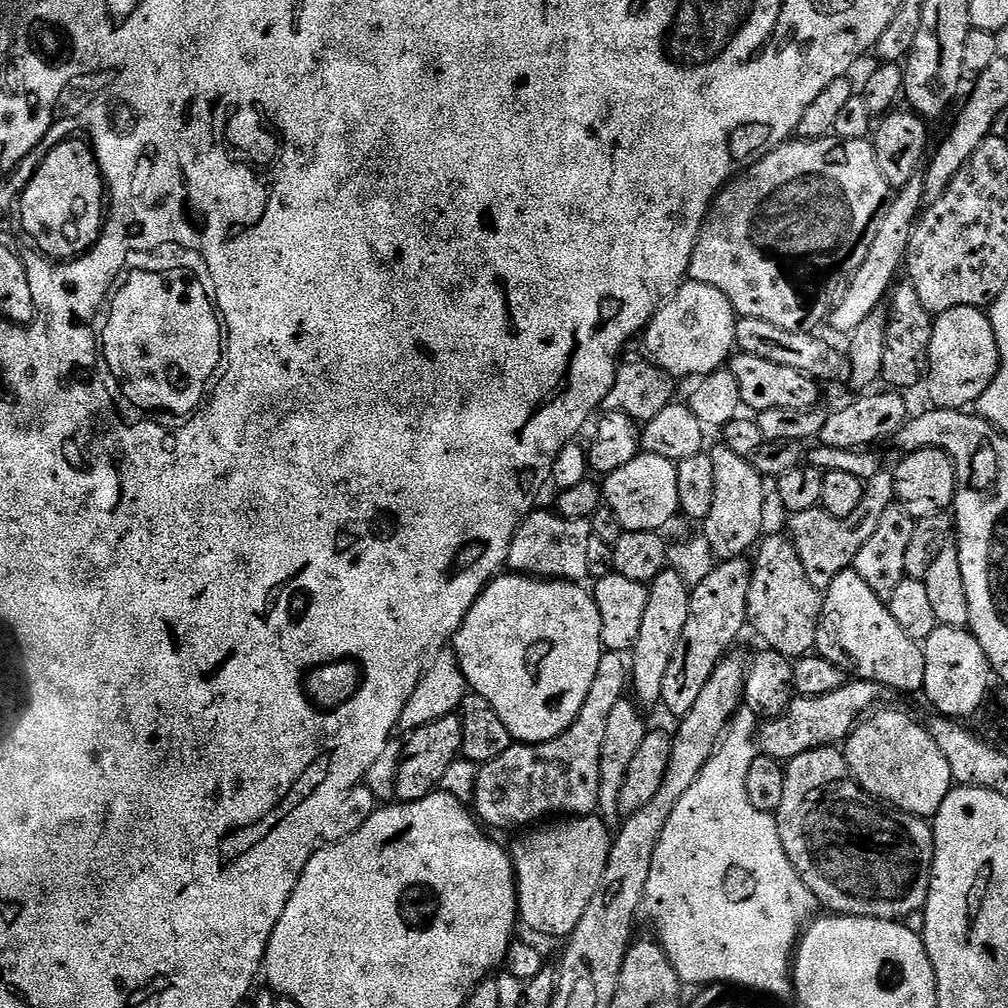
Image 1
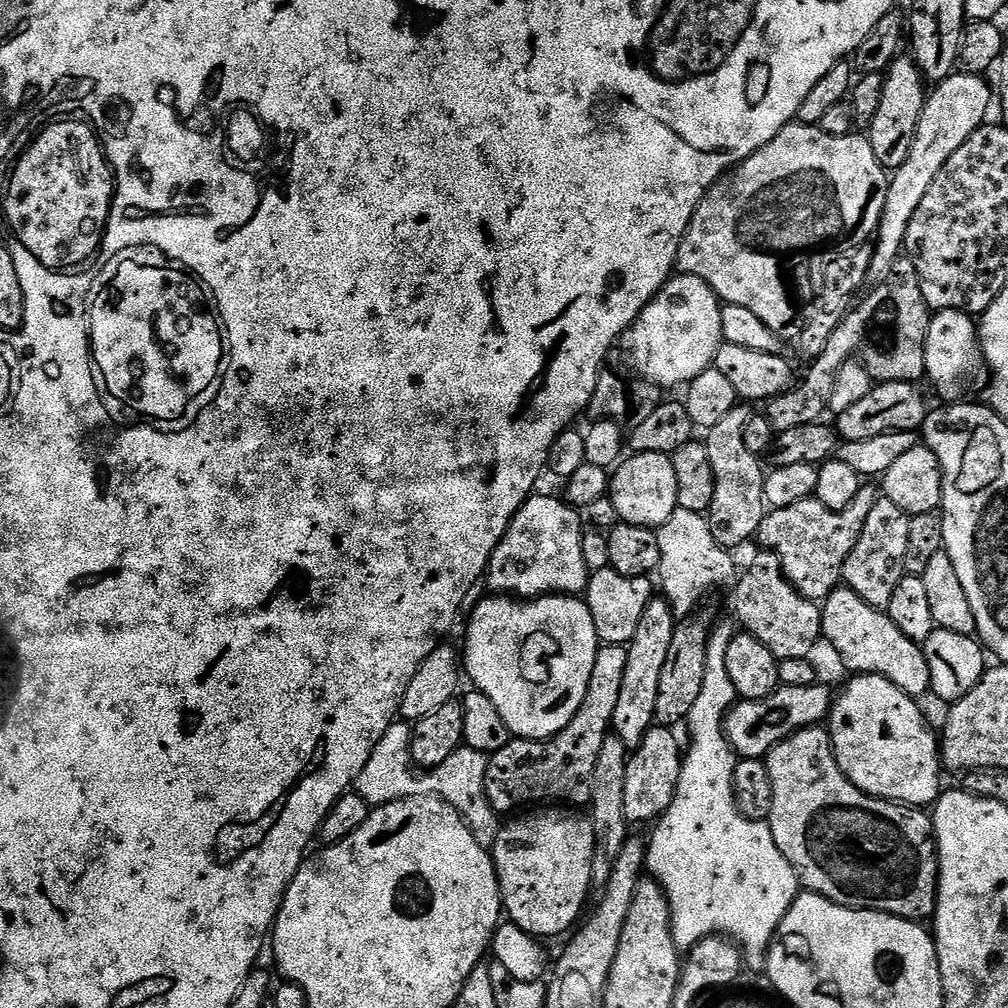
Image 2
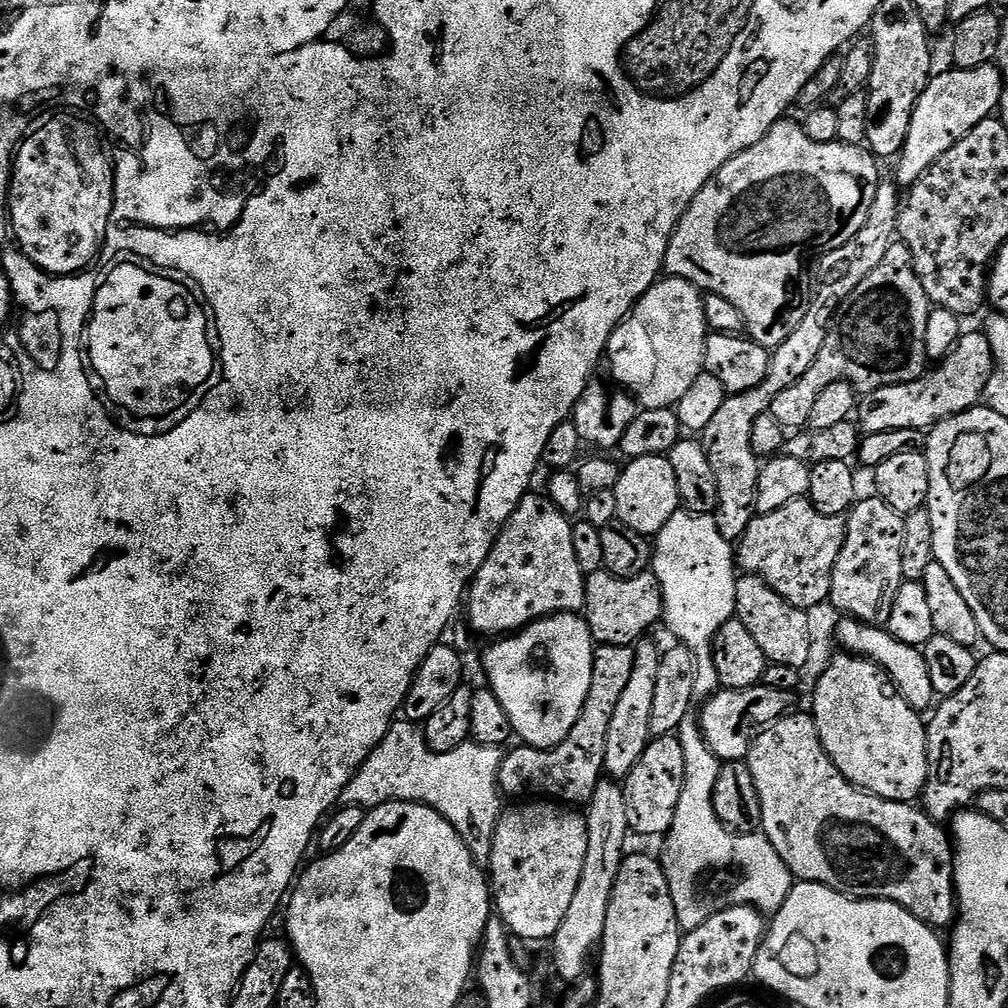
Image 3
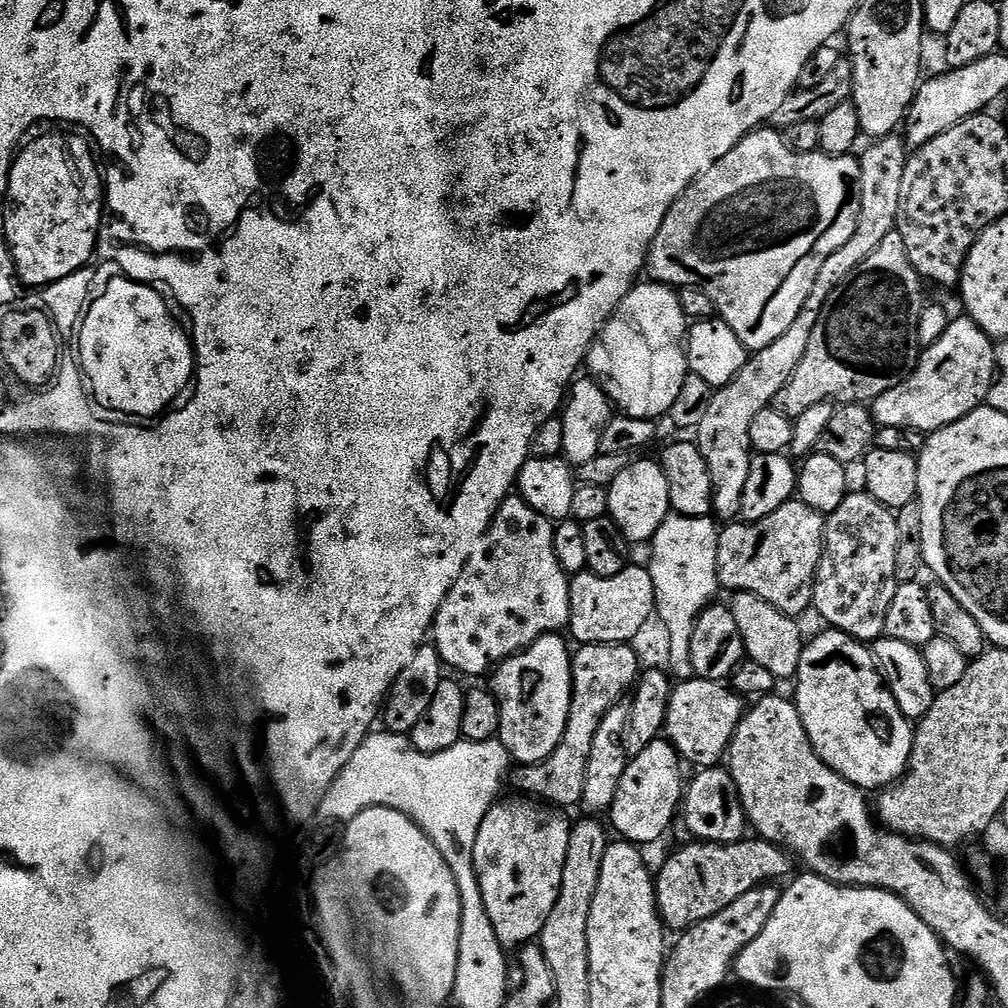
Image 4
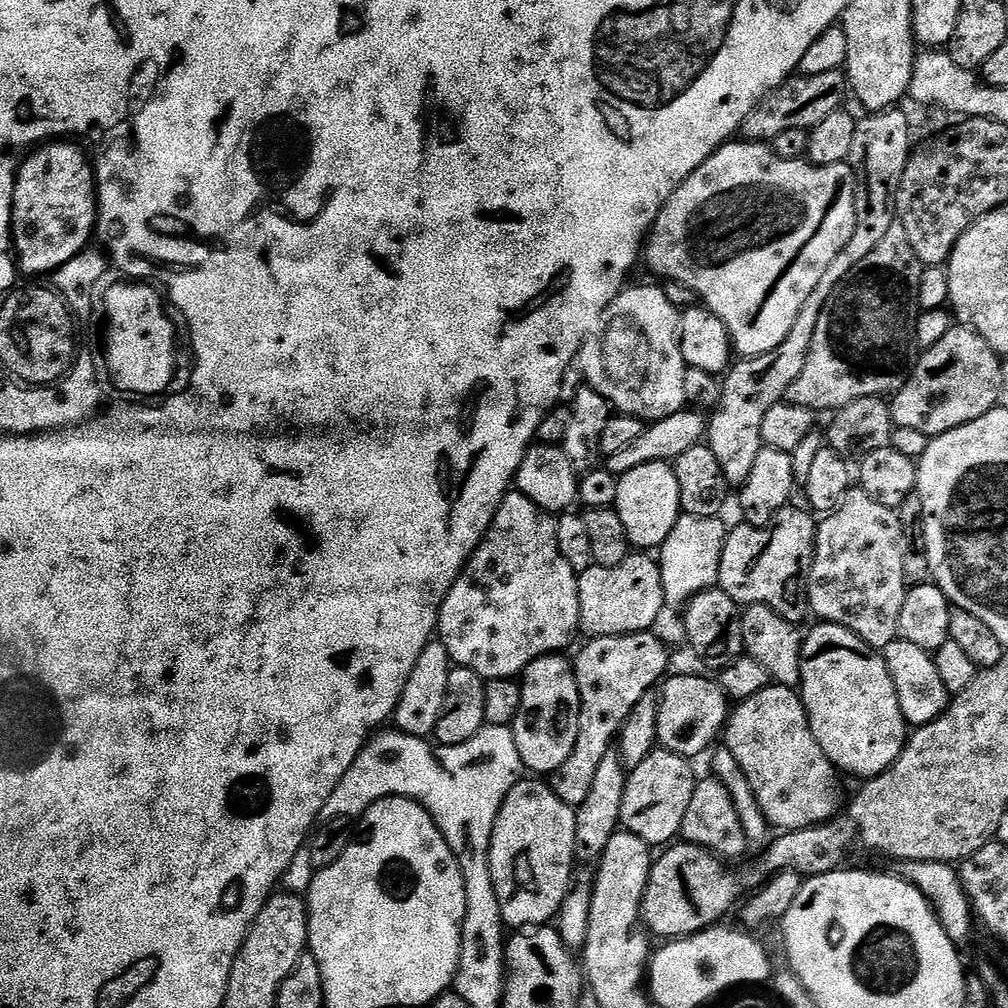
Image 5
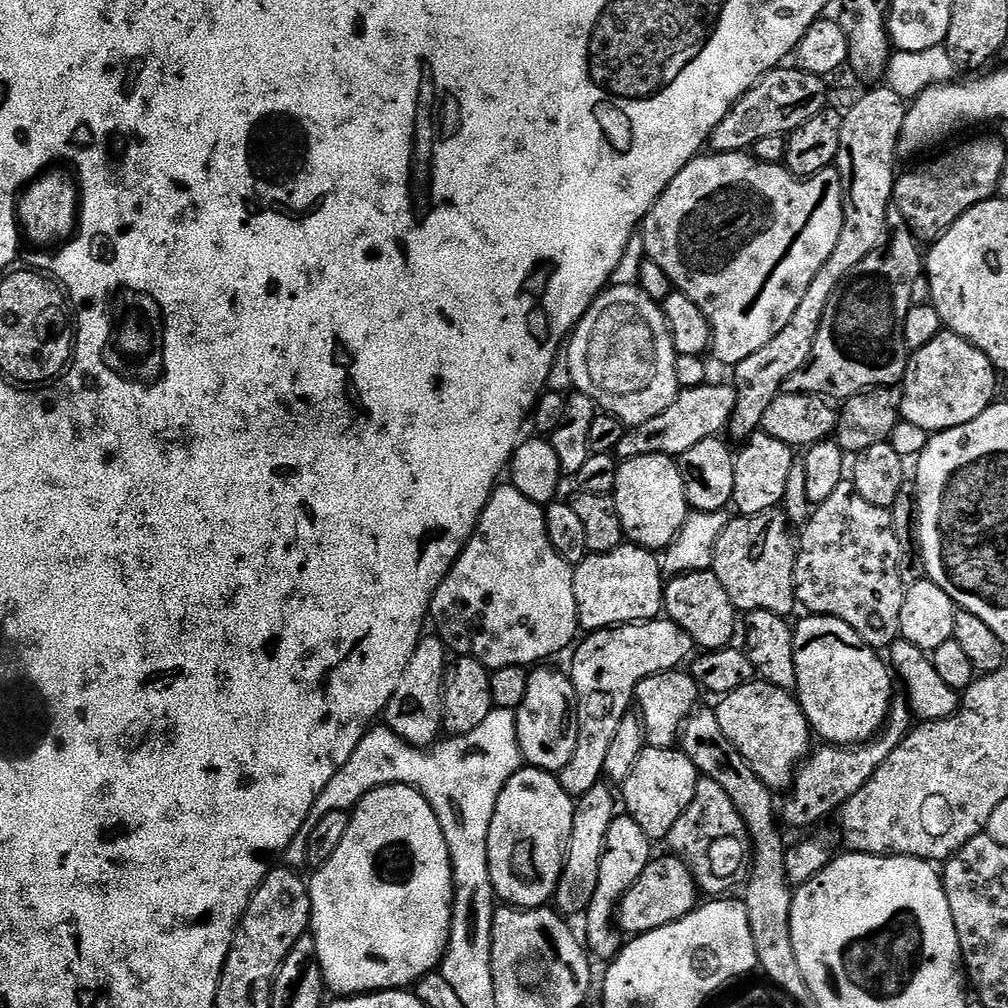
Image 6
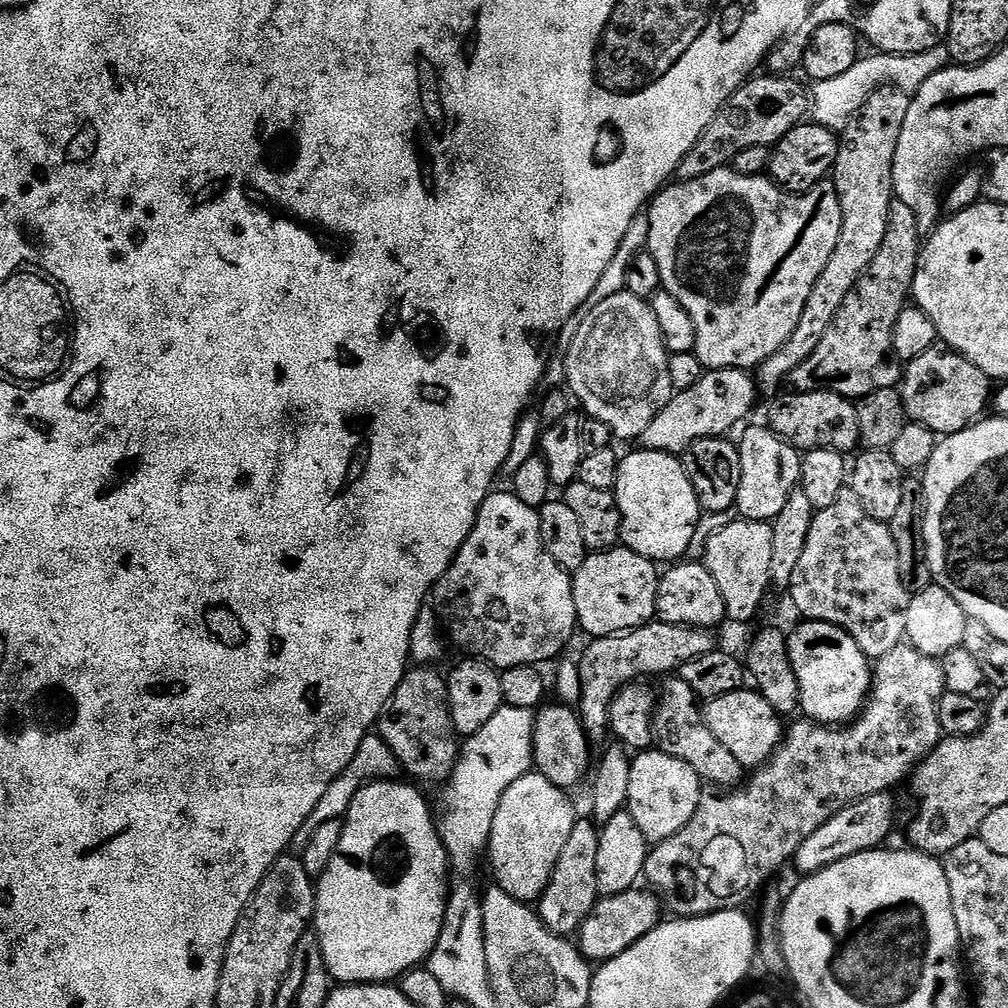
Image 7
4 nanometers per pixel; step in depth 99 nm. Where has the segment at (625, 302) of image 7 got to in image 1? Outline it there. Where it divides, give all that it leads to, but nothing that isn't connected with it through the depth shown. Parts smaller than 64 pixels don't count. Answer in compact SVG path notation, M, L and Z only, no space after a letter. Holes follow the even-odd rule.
M685 282L668 297L648 321L648 352L652 363L673 378L703 378L729 363L736 348L736 321L732 303L714 286Z

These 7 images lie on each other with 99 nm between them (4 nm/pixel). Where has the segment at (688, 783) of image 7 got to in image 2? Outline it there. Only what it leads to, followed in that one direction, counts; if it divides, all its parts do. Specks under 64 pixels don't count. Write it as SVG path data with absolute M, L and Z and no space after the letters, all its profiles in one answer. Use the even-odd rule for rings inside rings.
M653 726L646 738L629 755L626 766L625 805L626 818L629 825L648 824L659 821L665 810L674 802L674 794L678 790L678 778L684 765L682 740L671 728Z

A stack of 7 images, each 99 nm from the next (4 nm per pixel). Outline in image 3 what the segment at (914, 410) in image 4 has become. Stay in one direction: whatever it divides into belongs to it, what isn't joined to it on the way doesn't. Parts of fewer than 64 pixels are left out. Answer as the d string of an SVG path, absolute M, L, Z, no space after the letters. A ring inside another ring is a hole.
M965 331L953 346L951 354L945 356L933 368L936 368L933 372L932 369L925 371L924 376L914 382L886 386L882 390L867 393L858 404L859 427L867 434L882 434L886 430L910 430L911 428L931 430L935 424L940 424L948 416L962 414L966 410L977 407L983 401L986 386L990 382L992 372L996 369L996 359L988 337L983 331Z

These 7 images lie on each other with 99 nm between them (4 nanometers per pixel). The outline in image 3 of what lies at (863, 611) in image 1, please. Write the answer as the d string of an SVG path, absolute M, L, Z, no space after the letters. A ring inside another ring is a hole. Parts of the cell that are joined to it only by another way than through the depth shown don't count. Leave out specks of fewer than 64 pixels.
M840 618L836 624L836 640L841 644L845 653L862 656L873 660L886 675L892 679L896 689L911 708L917 710L931 709L937 699L934 682L930 682L930 670L926 670L926 658L921 649L906 646L906 642L898 642L888 633L887 627L874 624L863 624L861 620Z

